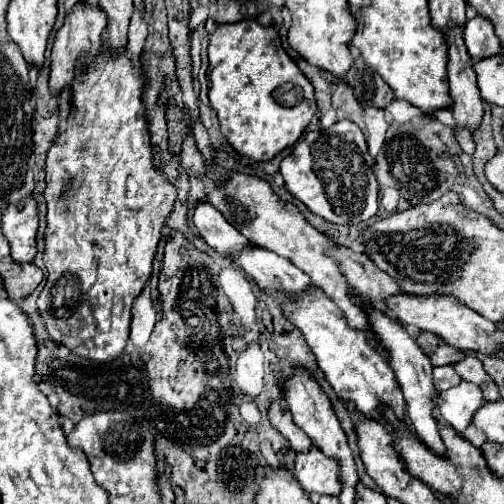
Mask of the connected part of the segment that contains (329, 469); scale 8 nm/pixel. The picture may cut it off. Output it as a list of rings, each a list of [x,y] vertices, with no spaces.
[[[311,447],[309,453],[297,455],[293,475],[299,481],[301,489],[307,491],[309,495],[337,497],[337,493],[341,493],[341,479],[337,477],[337,465],[325,459],[325,455],[317,447]]]

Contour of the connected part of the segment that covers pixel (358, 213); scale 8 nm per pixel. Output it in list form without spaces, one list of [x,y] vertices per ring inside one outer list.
[[[341,119],[329,129],[309,131],[293,153],[281,161],[279,171],[287,191],[325,221],[357,225],[377,213],[379,183],[373,175],[373,157],[367,153],[365,137],[353,121]]]

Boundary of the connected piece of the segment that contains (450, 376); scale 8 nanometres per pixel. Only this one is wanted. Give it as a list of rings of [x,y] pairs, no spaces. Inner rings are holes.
[[[451,365],[433,367],[433,385],[437,391],[445,391],[445,389],[457,385],[457,381],[461,381],[461,379],[457,377],[457,373],[453,373]]]

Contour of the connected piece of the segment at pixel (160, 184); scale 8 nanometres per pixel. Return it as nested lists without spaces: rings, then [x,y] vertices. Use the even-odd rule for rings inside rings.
[[[107,49],[97,55],[95,63],[89,67],[87,73],[79,73],[77,81],[73,85],[73,111],[67,121],[65,133],[57,135],[53,141],[53,147],[47,153],[45,161],[45,171],[47,171],[47,189],[45,189],[45,201],[47,201],[47,227],[45,227],[45,253],[43,253],[43,263],[47,269],[47,281],[45,287],[37,299],[39,307],[39,317],[43,319],[43,325],[51,337],[51,341],[67,347],[71,353],[77,357],[85,357],[95,365],[101,363],[111,363],[117,359],[127,345],[129,339],[129,323],[131,323],[131,307],[137,295],[141,295],[147,279],[151,277],[151,267],[153,259],[157,253],[157,243],[161,239],[161,231],[173,211],[177,191],[175,187],[167,181],[167,177],[159,171],[153,169],[153,157],[151,157],[151,143],[149,143],[149,131],[147,131],[147,121],[145,121],[145,107],[141,103],[141,91],[143,91],[145,79],[141,71],[135,71],[129,59],[125,57],[125,49],[119,51],[117,57],[113,57]]]

